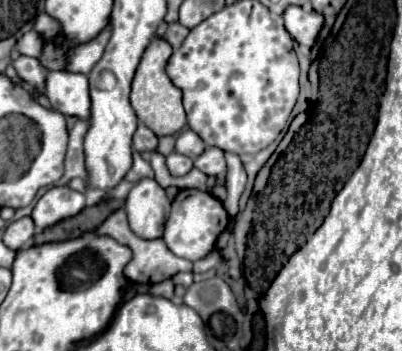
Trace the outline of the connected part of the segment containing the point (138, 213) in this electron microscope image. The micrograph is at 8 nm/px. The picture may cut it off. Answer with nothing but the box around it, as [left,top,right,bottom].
[125,179,171,239]

